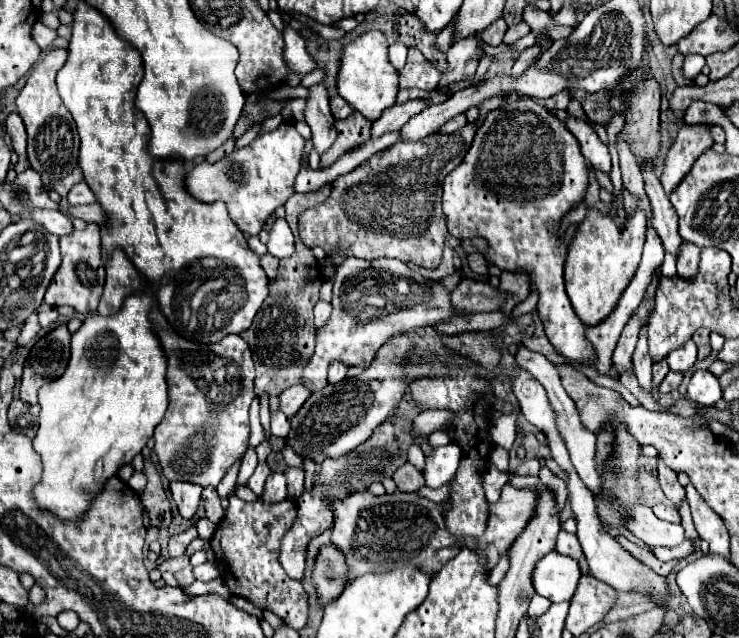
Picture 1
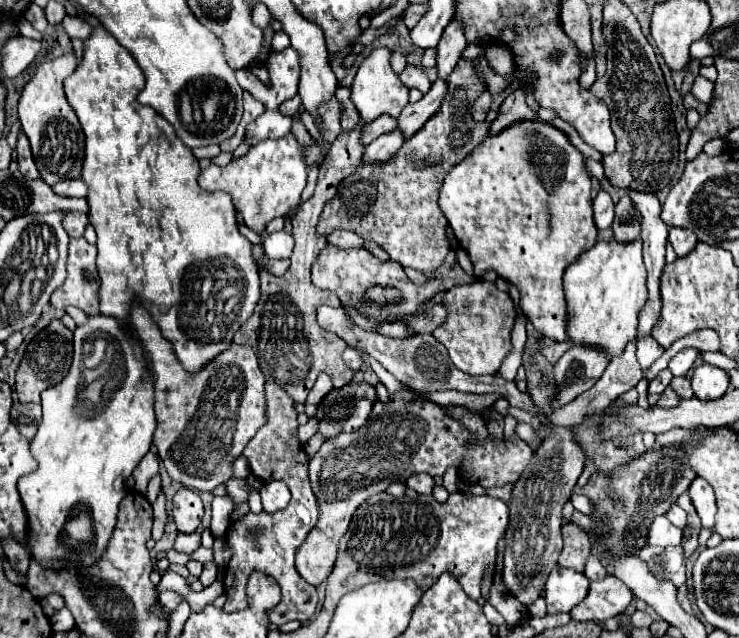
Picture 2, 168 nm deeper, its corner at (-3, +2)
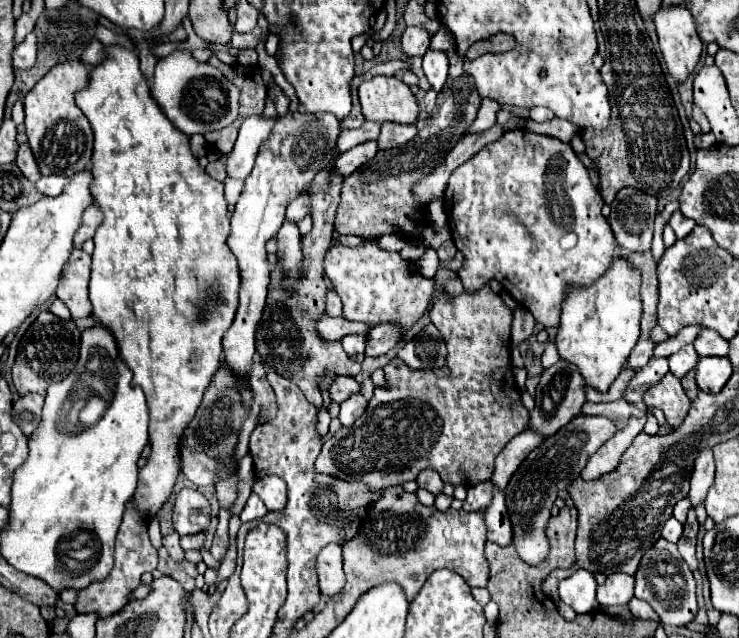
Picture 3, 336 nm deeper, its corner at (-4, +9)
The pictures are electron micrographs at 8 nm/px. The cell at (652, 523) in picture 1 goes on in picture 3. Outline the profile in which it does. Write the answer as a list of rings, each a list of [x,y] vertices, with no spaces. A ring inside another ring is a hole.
[[[670,517],[670,519],[664,523],[664,527],[662,527],[662,537],[666,537],[666,539],[672,541],[672,543],[676,543],[676,541],[680,539],[680,535],[682,535],[682,525],[680,525],[674,517]]]

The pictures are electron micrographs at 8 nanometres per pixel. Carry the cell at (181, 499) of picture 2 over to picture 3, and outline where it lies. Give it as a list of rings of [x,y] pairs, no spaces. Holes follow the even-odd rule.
[[[182,489],[176,495],[174,509],[172,509],[174,529],[180,535],[192,535],[206,531],[210,525],[210,503],[208,499],[196,489]]]

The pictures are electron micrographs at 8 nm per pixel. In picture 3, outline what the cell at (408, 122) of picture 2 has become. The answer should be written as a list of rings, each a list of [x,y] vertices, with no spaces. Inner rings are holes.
[[[386,121],[386,123],[382,123],[382,131],[380,131],[380,137],[378,137],[378,147],[380,149],[400,147],[400,145],[408,143],[416,135],[416,131],[418,131],[416,123],[402,125],[402,123]]]

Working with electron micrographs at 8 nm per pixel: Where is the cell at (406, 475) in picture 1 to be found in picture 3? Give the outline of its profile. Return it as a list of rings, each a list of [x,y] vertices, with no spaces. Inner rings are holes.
[[[420,471],[420,475],[416,477],[416,483],[418,483],[418,487],[424,487],[434,495],[438,495],[442,491],[442,479],[440,479],[440,475],[436,475],[436,471]]]

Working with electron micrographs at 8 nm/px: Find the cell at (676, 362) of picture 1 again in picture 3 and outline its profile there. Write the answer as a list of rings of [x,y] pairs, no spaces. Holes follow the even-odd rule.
[[[684,345],[678,353],[670,355],[668,361],[670,361],[670,373],[676,375],[678,379],[682,379],[688,371],[692,371],[696,367],[698,355],[696,355],[696,349],[692,345]]]

